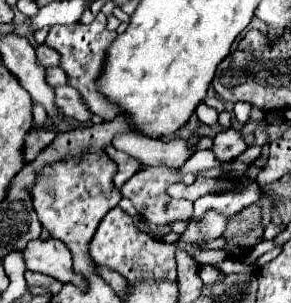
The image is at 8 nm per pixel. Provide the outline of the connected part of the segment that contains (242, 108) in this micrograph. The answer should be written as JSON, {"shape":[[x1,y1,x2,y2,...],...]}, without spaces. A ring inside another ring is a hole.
{"shape":[[247,102,235,103,233,107,233,115,235,116,236,120,241,124,245,124,249,119,250,108,251,105]]}

